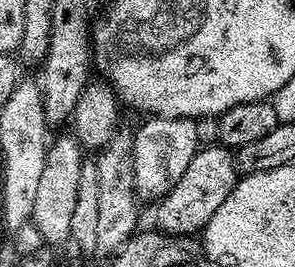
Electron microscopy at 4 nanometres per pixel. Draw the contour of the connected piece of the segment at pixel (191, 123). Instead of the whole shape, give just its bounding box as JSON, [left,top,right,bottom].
[132,116,197,202]

